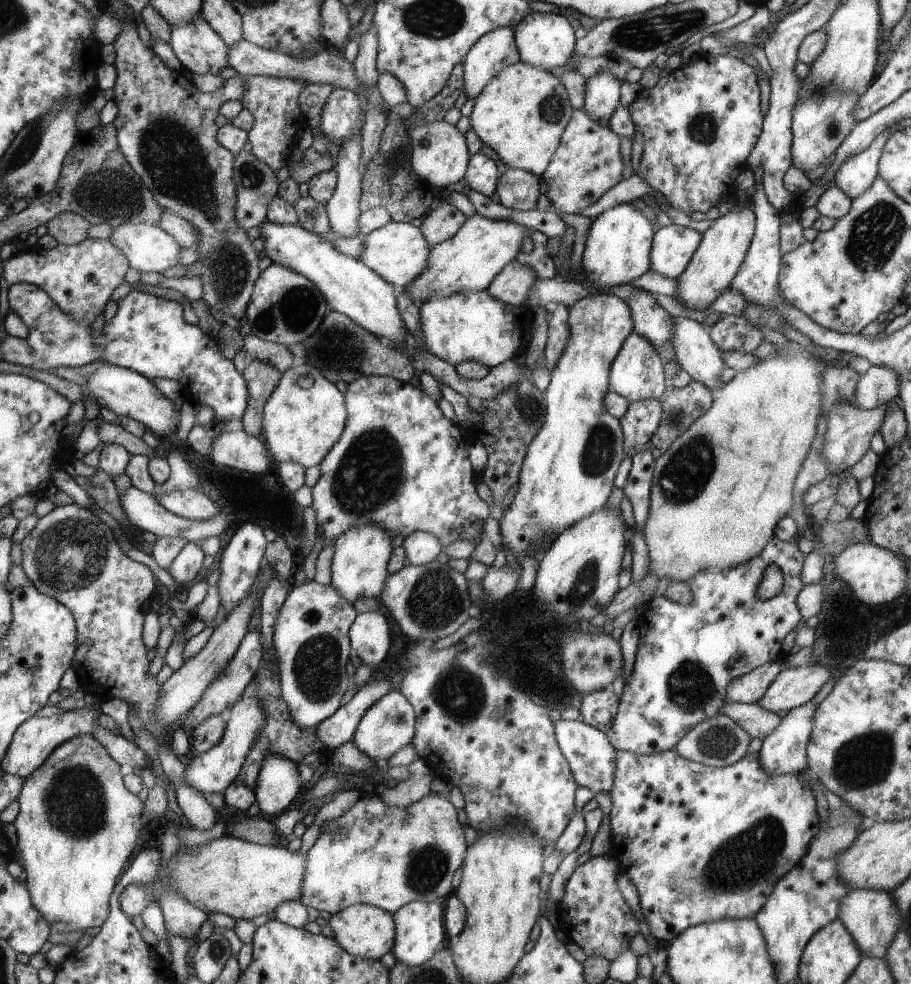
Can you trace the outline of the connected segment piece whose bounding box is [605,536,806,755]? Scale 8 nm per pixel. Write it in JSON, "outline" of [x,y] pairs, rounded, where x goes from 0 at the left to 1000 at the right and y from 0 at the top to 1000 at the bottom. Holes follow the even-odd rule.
{"outline":[[[849,545],[846,549],[843,550],[838,561],[824,567],[823,570],[816,571],[807,575],[806,578],[797,578],[796,580],[791,580],[790,578],[775,578],[774,580],[768,580],[763,586],[760,586],[757,590],[753,591],[761,604],[760,612],[756,615],[748,615],[746,613],[738,612],[729,606],[717,608],[714,612],[708,614],[701,632],[708,633],[709,635],[711,634],[711,636],[714,636],[714,642],[711,643],[712,646],[701,646],[700,661],[698,663],[696,676],[694,677],[692,691],[686,693],[682,710],[679,710],[679,724],[671,740],[664,744],[671,753],[671,757],[678,763],[689,763],[696,767],[728,765],[744,757],[757,741],[766,737],[768,733],[785,729],[786,727],[793,727],[791,722],[795,716],[798,716],[798,697],[801,696],[807,689],[814,688],[816,685],[833,677],[854,671],[854,667],[856,667],[856,663],[858,663],[858,650],[861,650],[861,646],[863,646],[867,640],[874,639],[874,636],[877,634],[878,622],[876,622],[876,616],[874,616],[874,606],[876,606],[876,602],[878,602],[880,598],[885,598],[883,591],[878,589],[880,575],[883,575],[883,563],[876,559],[874,551],[869,548],[867,548],[866,551],[862,551]],[[847,574],[852,574],[858,580],[862,590],[858,600],[852,606],[839,611],[832,606],[832,598],[839,587],[839,583],[841,583],[841,579],[843,579],[843,575]]]}

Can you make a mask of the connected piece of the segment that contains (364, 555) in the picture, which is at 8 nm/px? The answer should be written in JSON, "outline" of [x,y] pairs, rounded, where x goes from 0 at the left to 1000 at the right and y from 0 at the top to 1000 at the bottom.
{"outline":[[[391,534],[368,549],[363,573],[363,593],[387,615],[395,607],[413,609],[420,602],[428,585],[426,574],[431,563],[430,545],[413,534]]]}

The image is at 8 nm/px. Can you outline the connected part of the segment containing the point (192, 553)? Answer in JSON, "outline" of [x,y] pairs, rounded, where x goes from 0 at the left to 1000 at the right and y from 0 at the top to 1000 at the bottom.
{"outline":[[[206,552],[200,556],[200,559],[195,562],[195,565],[191,567],[189,573],[186,573],[183,580],[188,583],[189,587],[198,592],[202,591],[205,597],[212,591],[218,588],[217,581],[222,577],[222,571],[224,569],[225,561],[222,556],[218,556],[215,552]]]}

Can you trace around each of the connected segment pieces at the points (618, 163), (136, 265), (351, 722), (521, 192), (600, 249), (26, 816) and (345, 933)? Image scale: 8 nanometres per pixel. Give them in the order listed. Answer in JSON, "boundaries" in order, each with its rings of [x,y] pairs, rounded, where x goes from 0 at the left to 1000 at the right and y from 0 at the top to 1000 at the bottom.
{"boundaries":[[[[641,109],[632,111],[628,116],[626,126],[617,138],[617,145],[609,152],[605,167],[595,179],[602,186],[603,193],[598,197],[603,201],[605,208],[615,215],[631,216],[633,213],[643,211],[659,203],[670,191],[676,189],[683,181],[683,159],[681,159],[681,137],[676,136],[670,128],[663,128],[662,125],[654,124],[649,117],[644,115]]],[[[144,227],[128,230],[121,243],[139,259],[143,272],[151,276],[178,276],[195,268],[200,250],[173,229]]],[[[415,691],[400,695],[380,716],[373,718],[358,733],[347,738],[349,752],[357,759],[372,759],[385,752],[400,725],[424,704],[428,704],[429,692]]],[[[558,172],[548,180],[544,195],[549,205],[568,214],[581,214],[589,211],[592,183],[587,177],[575,172]]],[[[683,206],[665,213],[652,222],[647,230],[638,272],[647,288],[661,293],[690,289],[705,282],[715,270],[715,252],[718,246],[718,232],[705,215],[693,206]]],[[[90,744],[66,757],[44,780],[40,780],[40,785],[35,789],[29,791],[26,803],[20,810],[22,813],[22,829],[18,831],[18,835],[14,835],[14,837],[18,842],[19,859],[22,861],[21,869],[26,879],[25,883],[30,887],[29,897],[32,898],[40,921],[58,939],[59,947],[92,946],[95,943],[113,942],[116,939],[116,936],[122,932],[125,902],[132,896],[134,886],[141,882],[141,872],[143,872],[143,866],[147,862],[149,850],[151,850],[151,846],[156,848],[157,839],[167,833],[161,831],[160,817],[154,813],[151,808],[141,805],[141,798],[136,787],[134,787],[134,777],[120,765],[120,762],[115,760],[109,750],[105,750],[103,745]]],[[[391,918],[373,928],[361,931],[360,934],[361,940],[367,946],[366,952],[378,965],[393,974],[416,976],[418,972],[428,967],[434,961],[436,948],[434,932],[422,924],[402,918]]]]}

